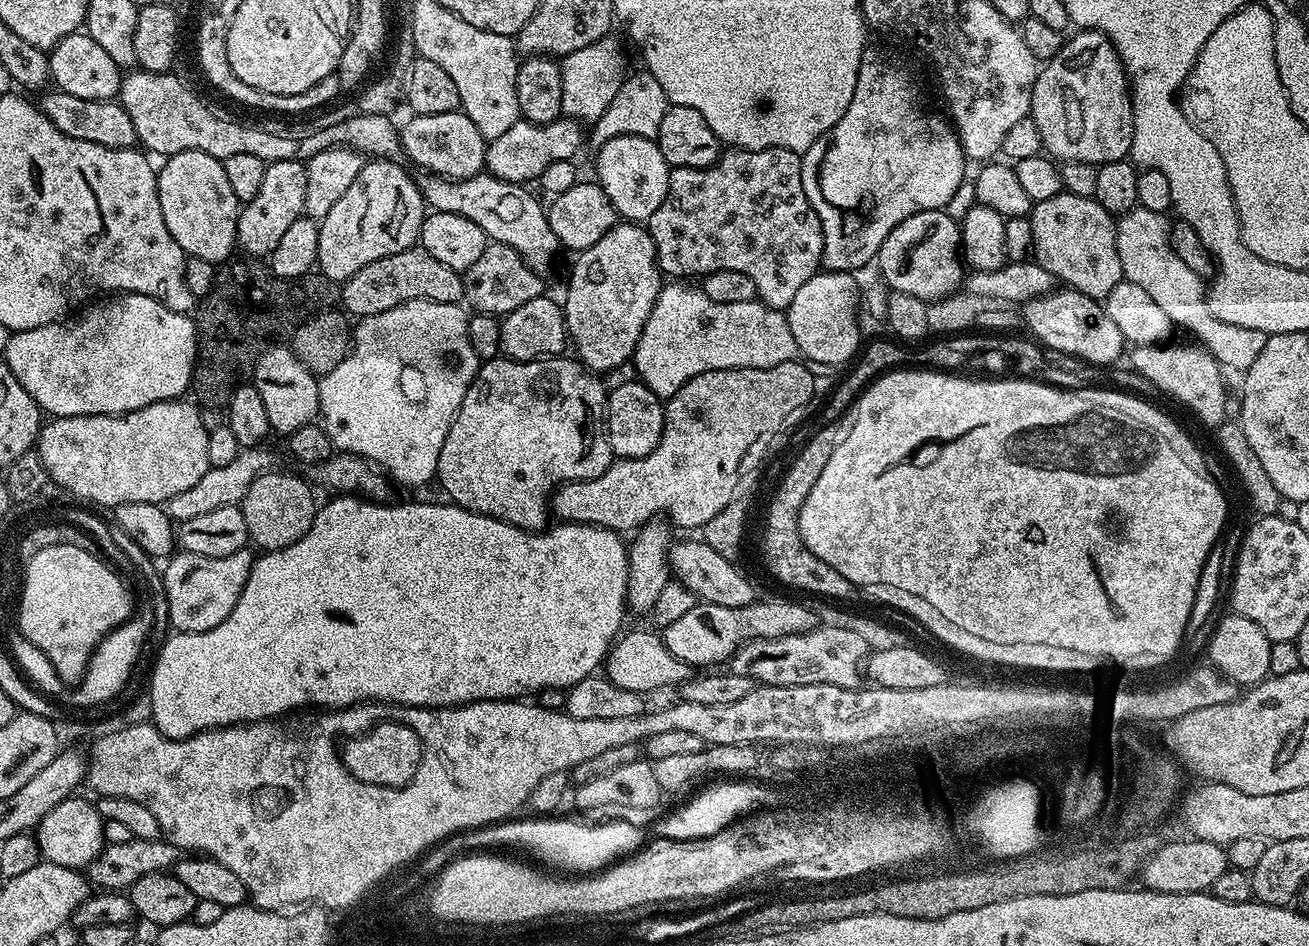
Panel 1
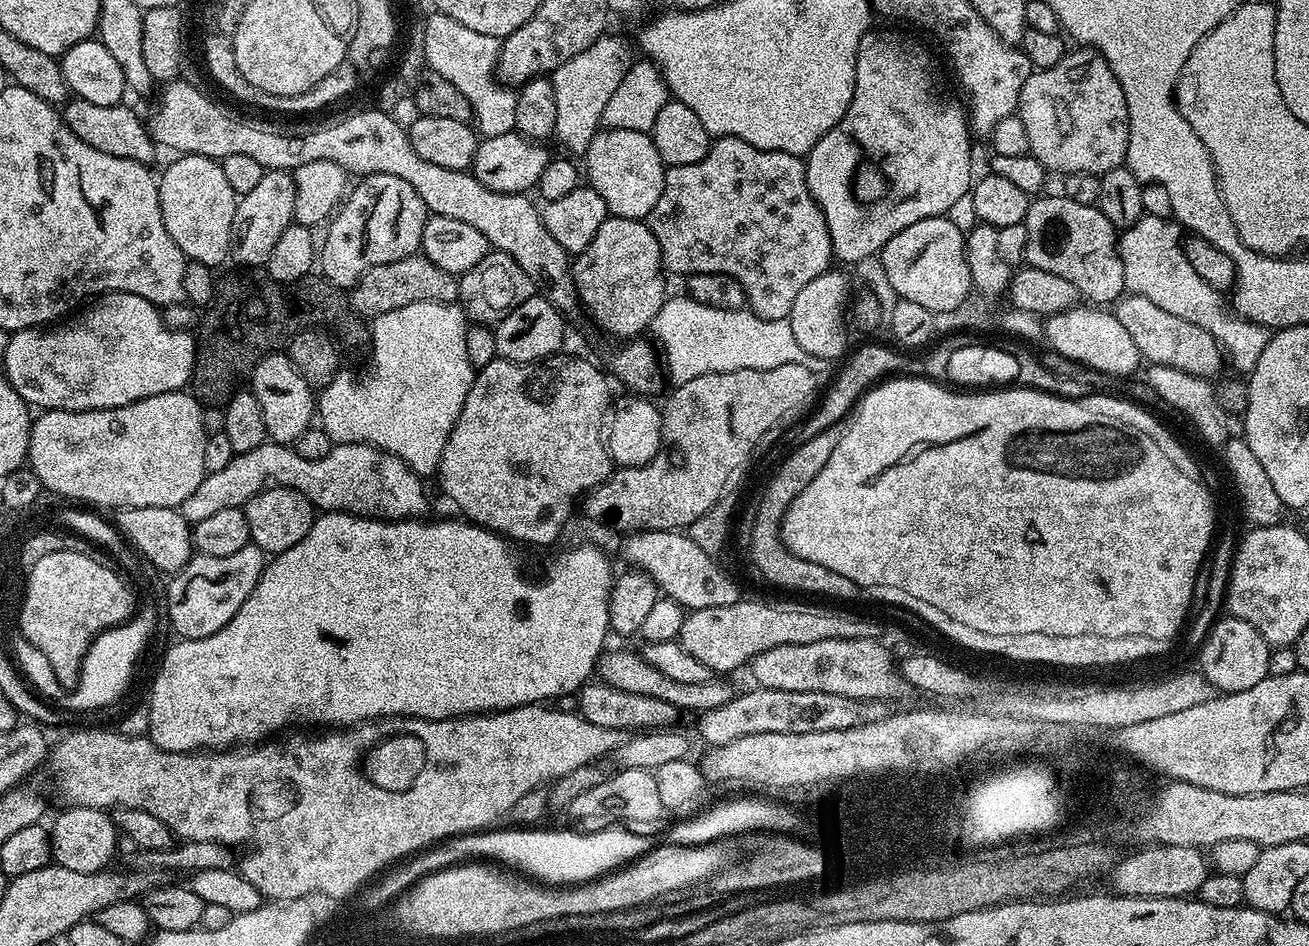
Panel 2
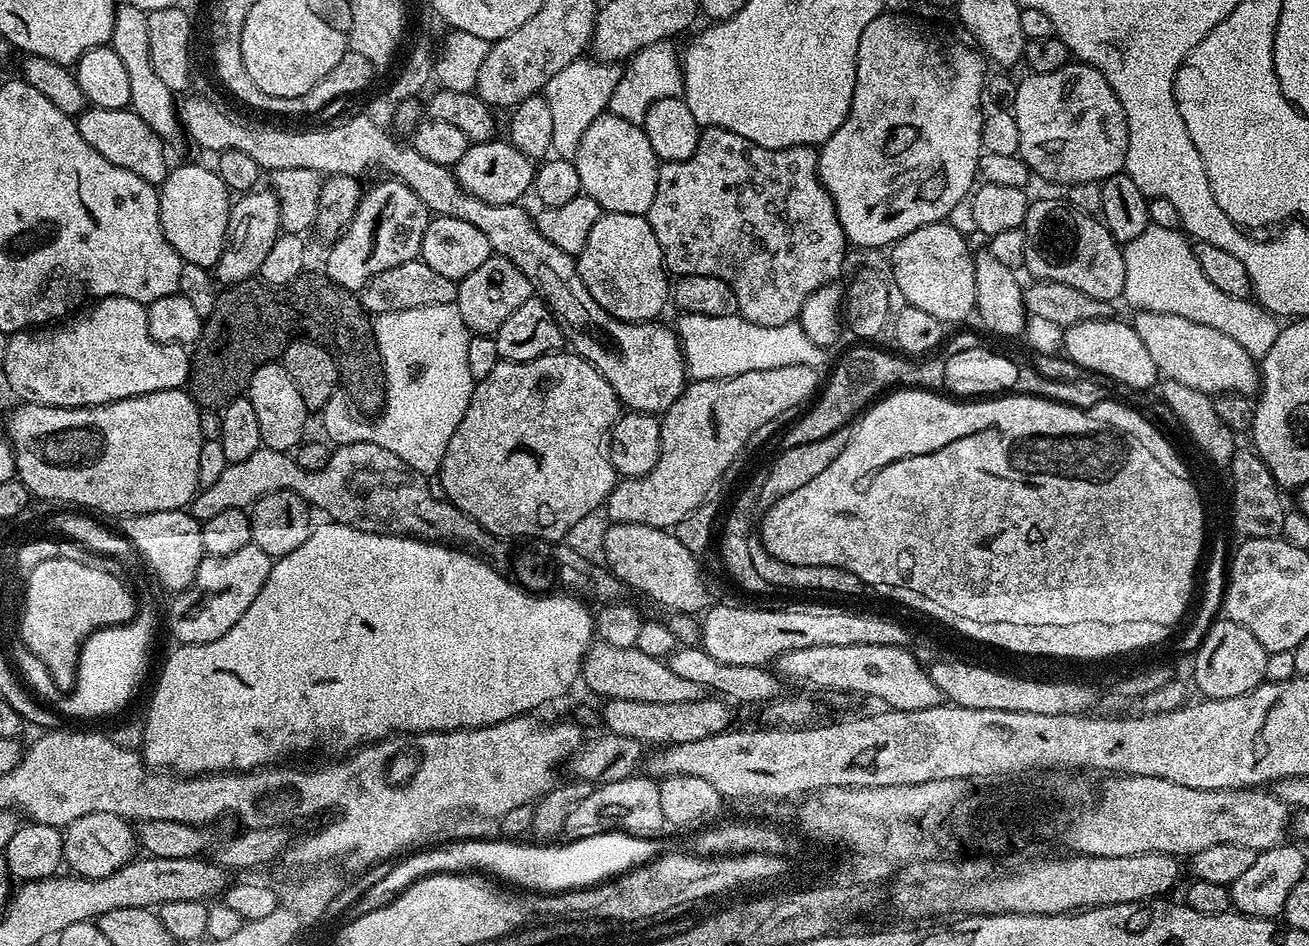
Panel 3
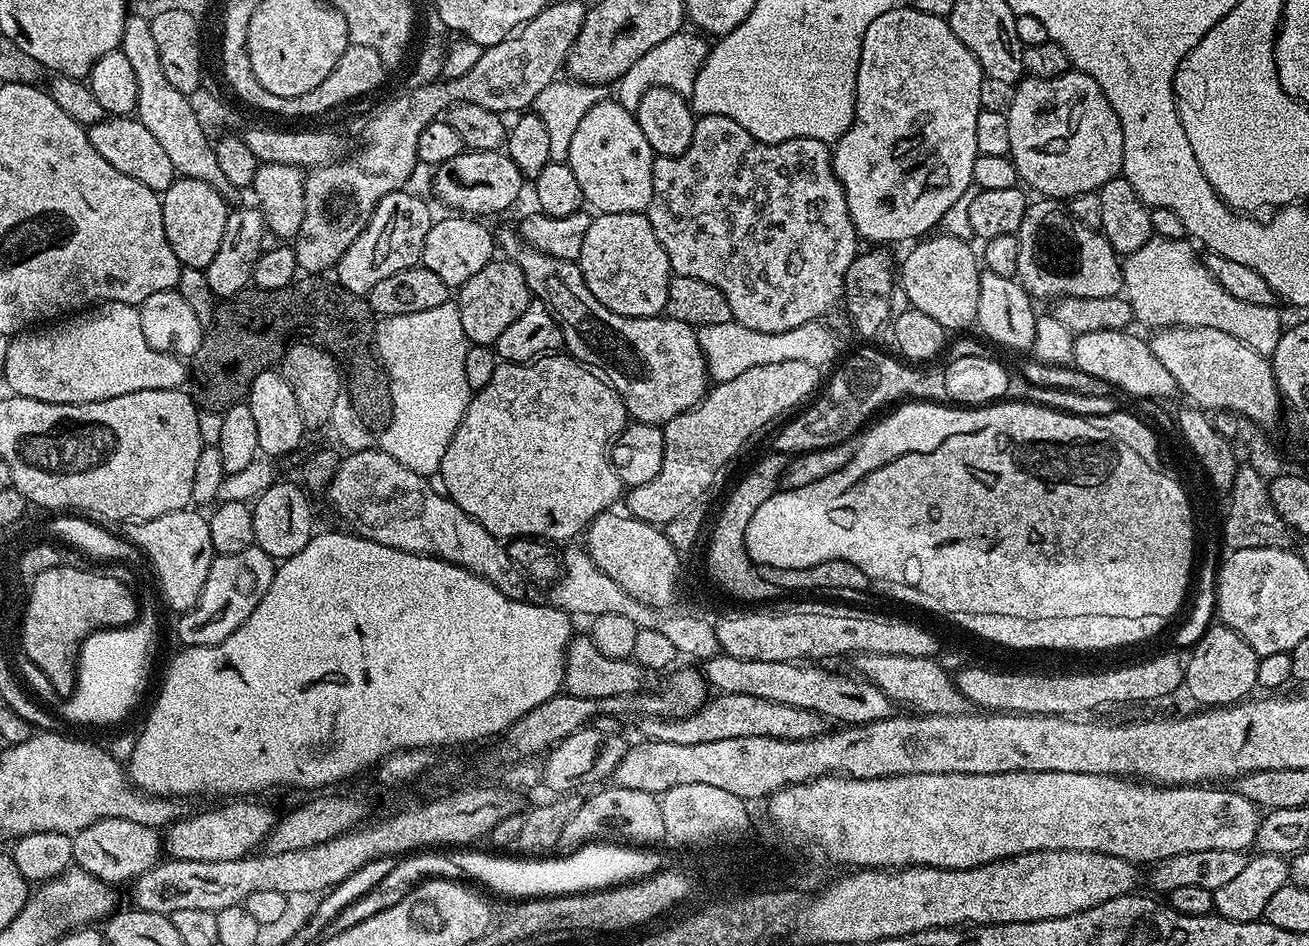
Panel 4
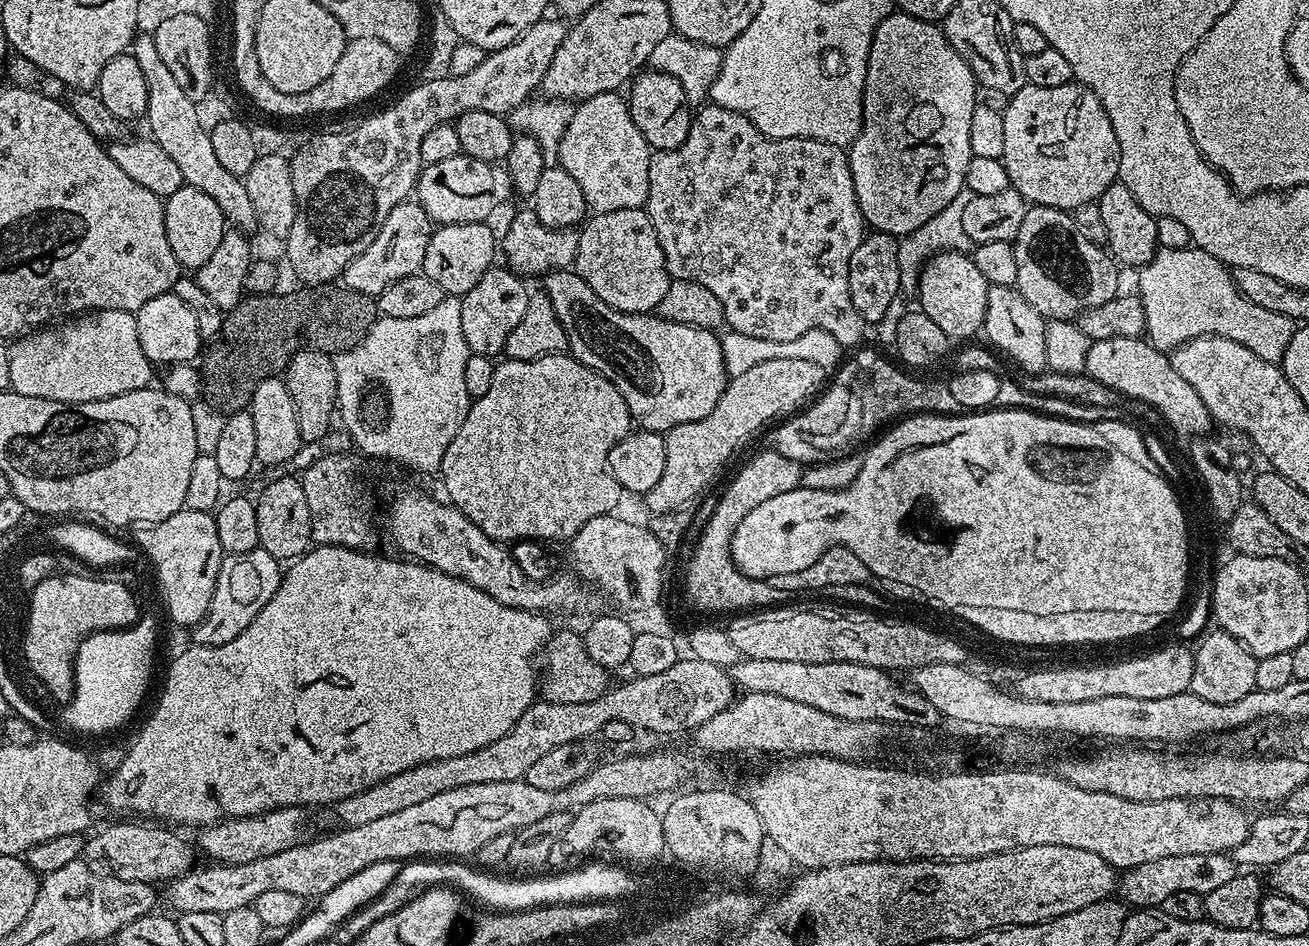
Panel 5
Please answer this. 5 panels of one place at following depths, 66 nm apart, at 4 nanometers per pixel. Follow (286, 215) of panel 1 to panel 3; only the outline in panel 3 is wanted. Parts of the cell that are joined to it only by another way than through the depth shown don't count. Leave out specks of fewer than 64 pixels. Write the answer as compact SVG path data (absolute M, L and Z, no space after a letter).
M253 190L243 193L240 200L228 210L228 240L224 243L222 258L218 258L214 276L221 285L231 286L244 280L251 280L259 273L262 262L270 254L271 247L281 236L280 207L272 191Z

